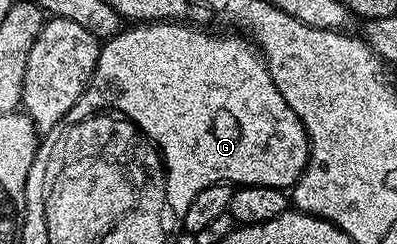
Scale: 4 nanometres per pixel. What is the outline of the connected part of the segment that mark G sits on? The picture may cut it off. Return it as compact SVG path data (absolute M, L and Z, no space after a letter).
M154 21L151 23L136 23L131 26L121 28L120 32L107 38L100 46L100 54L96 60L96 70L92 72L92 77L88 81L84 94L76 100L74 107L64 116L68 121L76 121L76 117L84 117L88 109L96 109L96 105L120 105L124 113L132 113L160 145L164 145L164 153L168 153L168 165L172 165L172 209L176 213L184 213L190 203L194 203L194 195L198 191L206 191L206 187L215 185L230 185L239 187L242 185L261 185L262 187L278 187L285 191L291 190L296 180L304 174L304 168L308 166L308 132L304 130L304 125L290 111L290 103L282 99L282 91L274 87L274 79L270 79L268 66L264 64L264 58L260 56L255 44L247 36L232 35L236 37L219 37L216 33L203 33L203 28L193 27L188 23L173 23L171 21Z

